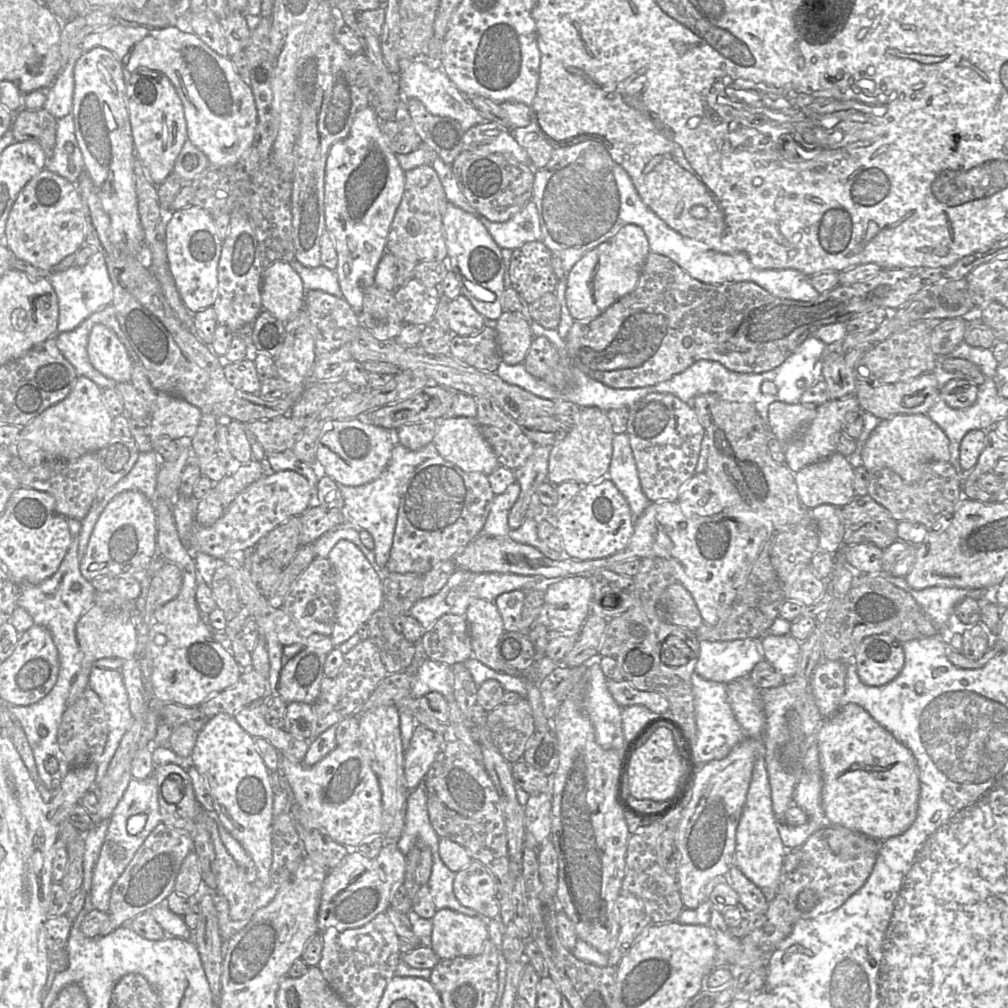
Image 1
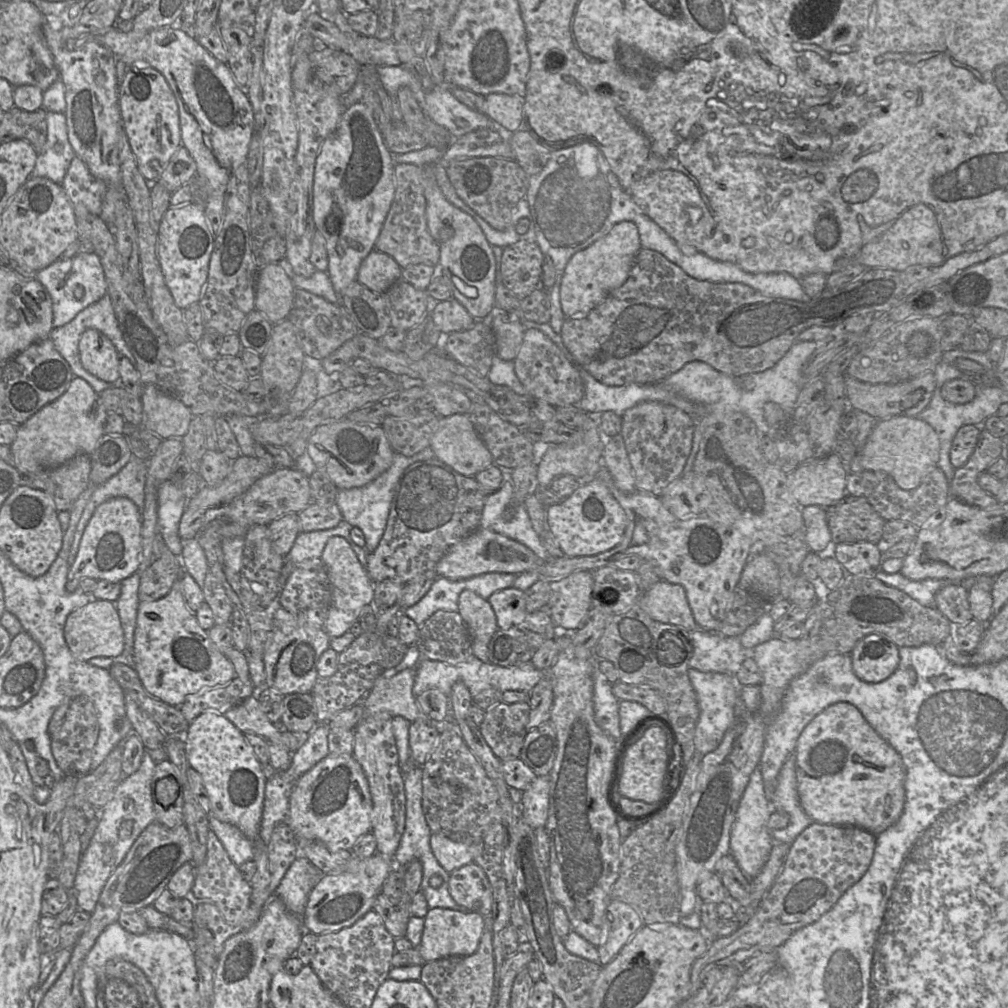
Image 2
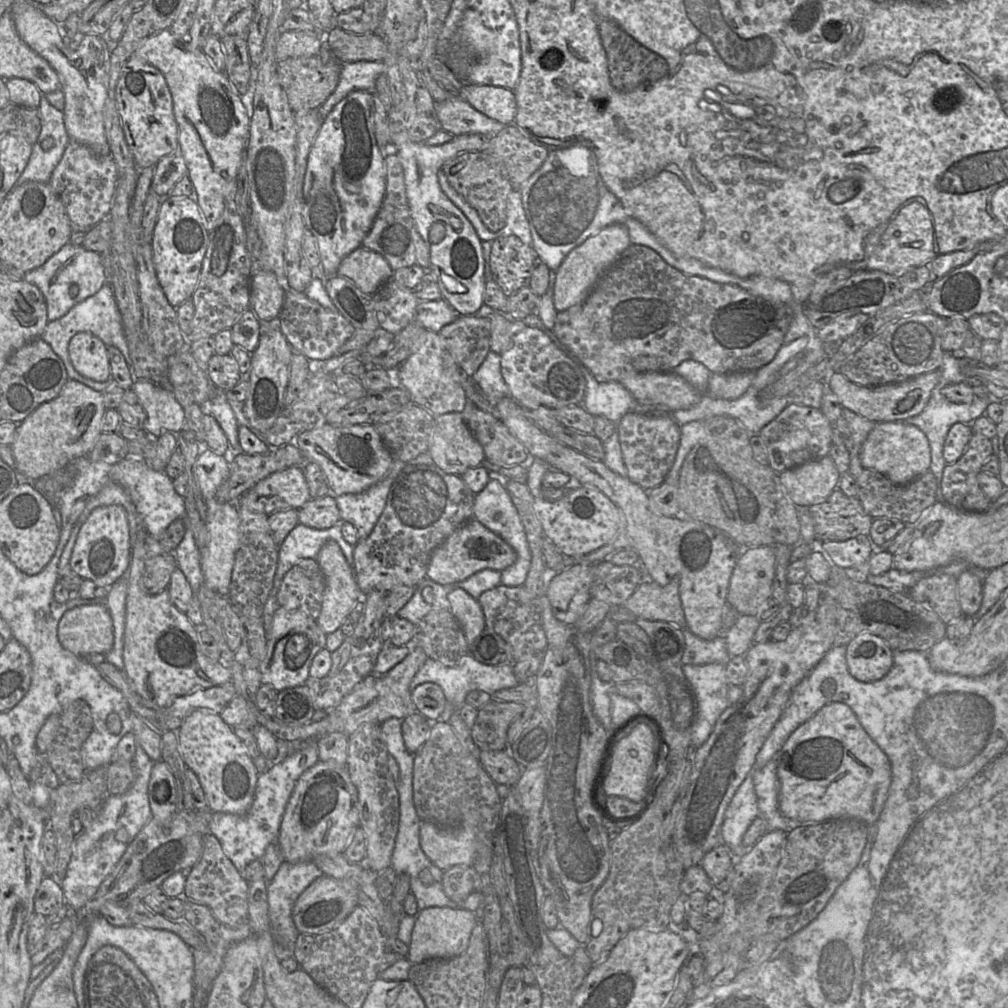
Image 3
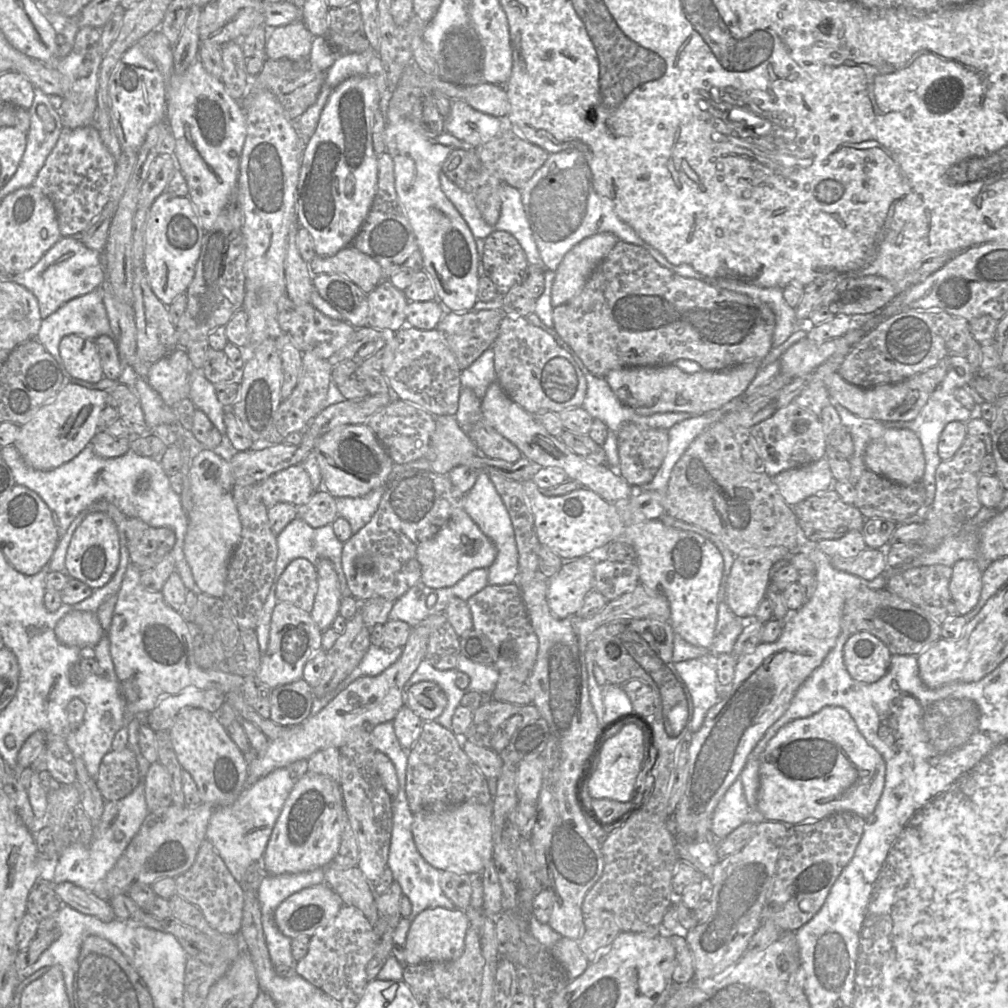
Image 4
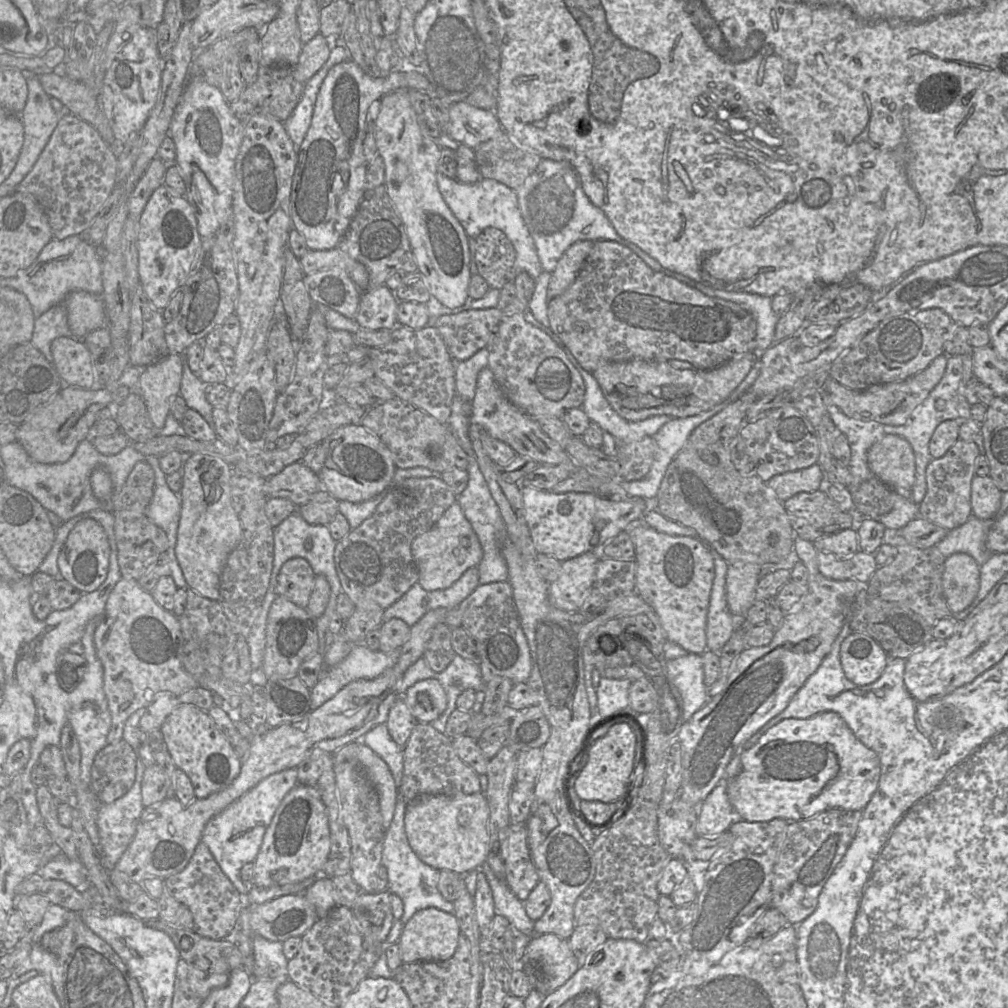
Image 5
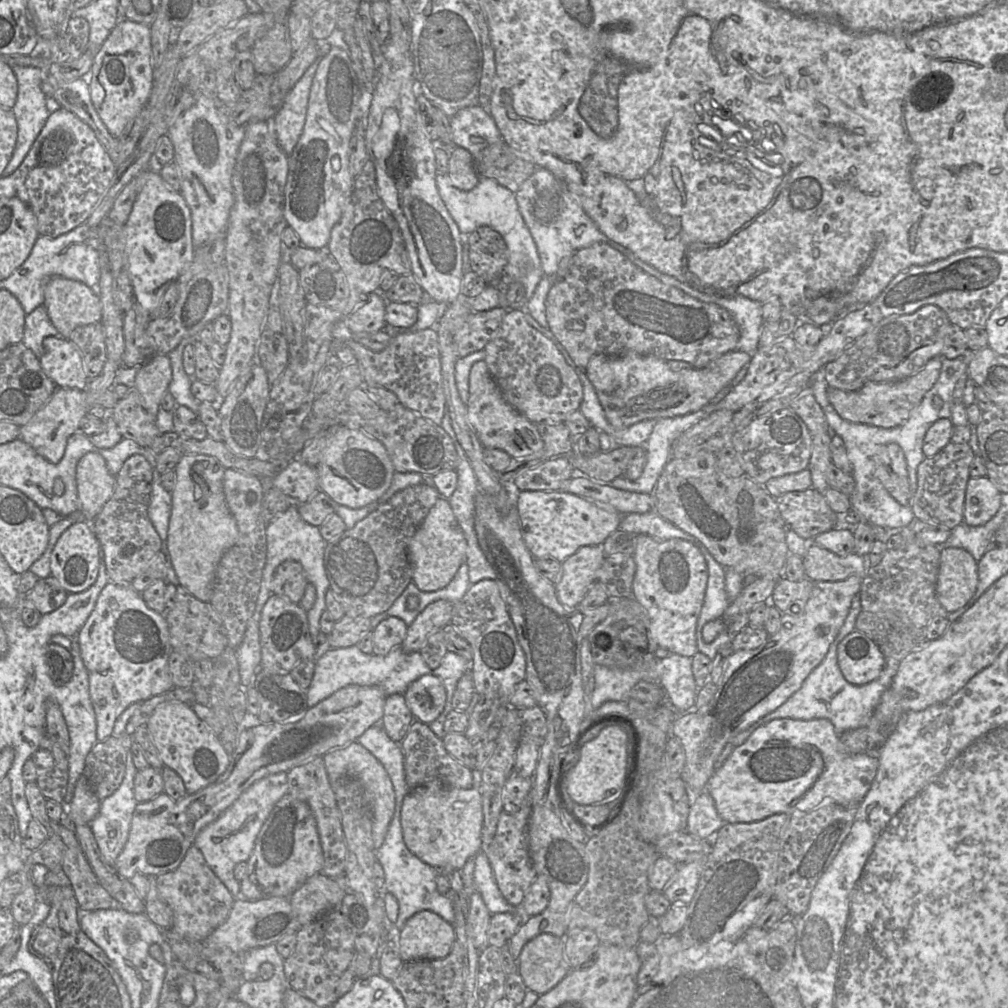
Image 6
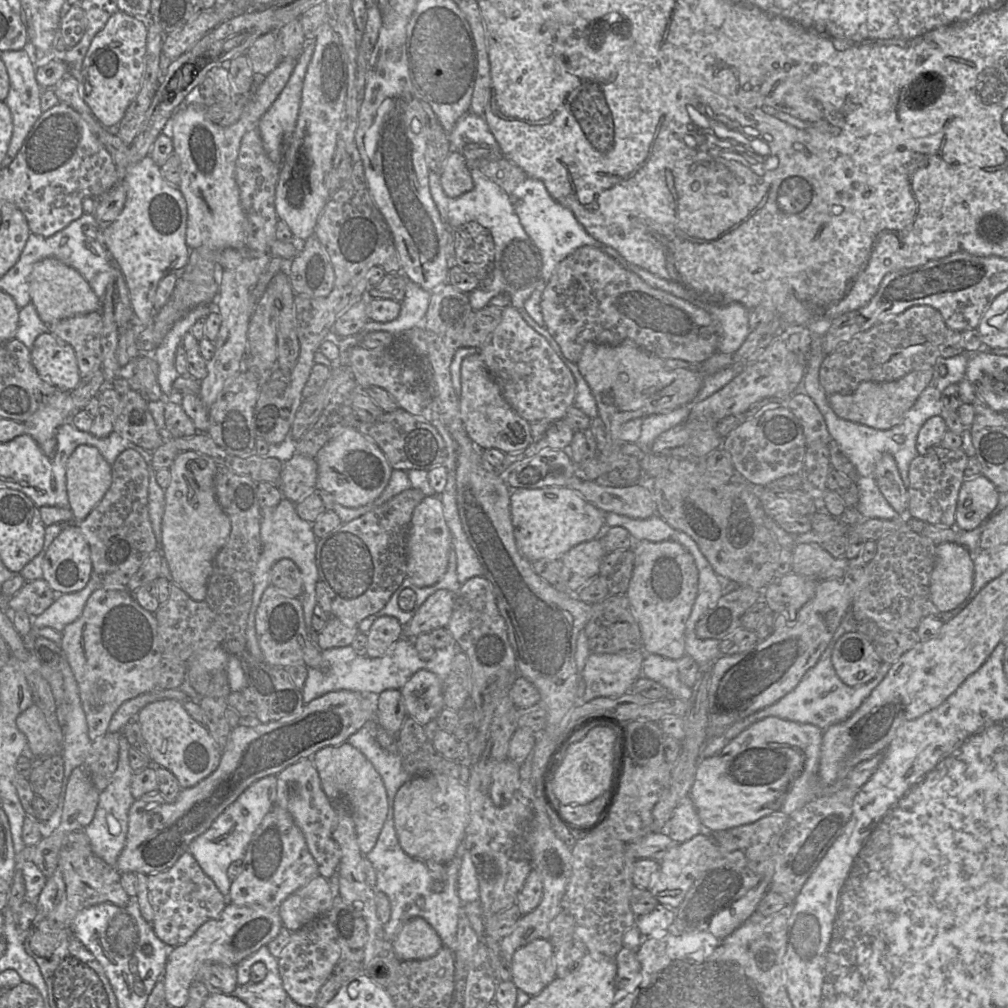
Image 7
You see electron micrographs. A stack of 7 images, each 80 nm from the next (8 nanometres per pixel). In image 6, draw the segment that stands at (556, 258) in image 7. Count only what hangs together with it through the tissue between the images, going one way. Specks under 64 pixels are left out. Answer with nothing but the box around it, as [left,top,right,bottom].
[515,167,612,330]

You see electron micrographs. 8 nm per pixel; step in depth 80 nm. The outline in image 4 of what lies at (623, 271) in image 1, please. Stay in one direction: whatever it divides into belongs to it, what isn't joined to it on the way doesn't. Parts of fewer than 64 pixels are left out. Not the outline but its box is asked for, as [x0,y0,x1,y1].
[551,232,619,307]

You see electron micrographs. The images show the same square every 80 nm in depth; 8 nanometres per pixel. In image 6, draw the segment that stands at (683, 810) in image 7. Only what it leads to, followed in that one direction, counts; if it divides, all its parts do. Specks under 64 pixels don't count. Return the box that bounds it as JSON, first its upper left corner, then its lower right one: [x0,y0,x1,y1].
[685,791,724,839]

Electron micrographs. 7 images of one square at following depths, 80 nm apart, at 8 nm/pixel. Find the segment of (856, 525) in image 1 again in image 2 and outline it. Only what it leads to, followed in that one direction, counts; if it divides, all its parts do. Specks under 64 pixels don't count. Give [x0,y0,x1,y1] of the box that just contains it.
[826,495,886,543]

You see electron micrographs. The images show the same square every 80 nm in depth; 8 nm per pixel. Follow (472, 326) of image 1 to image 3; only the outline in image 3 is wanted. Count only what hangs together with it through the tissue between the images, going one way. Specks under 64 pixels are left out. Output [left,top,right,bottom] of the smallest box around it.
[415,300,459,332]

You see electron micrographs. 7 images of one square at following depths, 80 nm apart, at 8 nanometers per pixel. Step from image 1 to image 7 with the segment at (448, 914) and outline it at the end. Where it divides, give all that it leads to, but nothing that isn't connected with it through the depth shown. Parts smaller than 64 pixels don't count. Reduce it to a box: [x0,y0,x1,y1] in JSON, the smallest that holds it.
[392,917,443,961]

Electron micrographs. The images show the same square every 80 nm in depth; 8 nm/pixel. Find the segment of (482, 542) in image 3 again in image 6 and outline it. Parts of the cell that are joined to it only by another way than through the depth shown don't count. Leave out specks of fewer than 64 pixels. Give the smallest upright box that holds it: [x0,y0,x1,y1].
[408,497,467,592]

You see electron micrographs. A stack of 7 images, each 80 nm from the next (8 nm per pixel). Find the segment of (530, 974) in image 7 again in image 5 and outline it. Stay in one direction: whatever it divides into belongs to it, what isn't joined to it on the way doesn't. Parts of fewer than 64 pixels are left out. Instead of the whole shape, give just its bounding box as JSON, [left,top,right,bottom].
[525,934,581,996]

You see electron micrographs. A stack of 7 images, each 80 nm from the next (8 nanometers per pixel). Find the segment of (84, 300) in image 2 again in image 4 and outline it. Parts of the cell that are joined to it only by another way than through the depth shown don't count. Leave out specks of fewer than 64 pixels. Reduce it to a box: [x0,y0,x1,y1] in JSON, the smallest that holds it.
[5,237,105,319]

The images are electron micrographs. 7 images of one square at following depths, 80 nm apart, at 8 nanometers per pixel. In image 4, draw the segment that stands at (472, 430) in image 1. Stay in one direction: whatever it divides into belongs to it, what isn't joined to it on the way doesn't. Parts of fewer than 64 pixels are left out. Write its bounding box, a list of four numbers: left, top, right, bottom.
[431,415,479,475]

